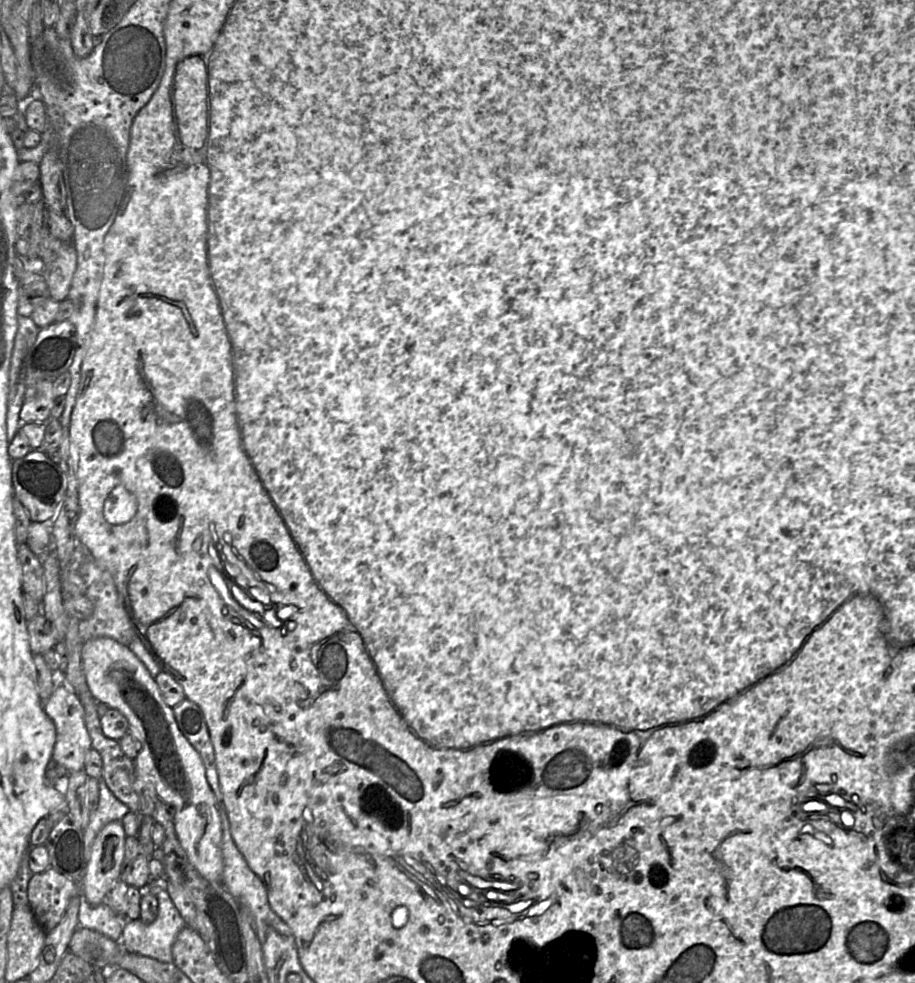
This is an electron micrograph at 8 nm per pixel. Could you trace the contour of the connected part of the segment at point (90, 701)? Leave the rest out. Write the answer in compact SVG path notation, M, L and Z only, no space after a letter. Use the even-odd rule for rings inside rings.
M87 687L77 694L85 711L85 723L92 741L103 760L102 780L111 792L125 805L130 812L140 814L139 797L134 790L133 782L136 774L135 760L123 752L120 743L105 736L101 727L101 717L97 712L97 701Z

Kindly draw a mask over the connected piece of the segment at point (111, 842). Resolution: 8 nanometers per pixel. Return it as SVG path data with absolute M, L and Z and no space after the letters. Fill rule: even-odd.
M120 820L108 823L96 836L80 883L80 894L92 905L103 903L114 883L121 877L126 838Z

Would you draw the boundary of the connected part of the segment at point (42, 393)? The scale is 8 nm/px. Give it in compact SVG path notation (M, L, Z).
M41 381L27 388L19 414L20 420L22 423L47 422L52 419L54 400L53 382Z

